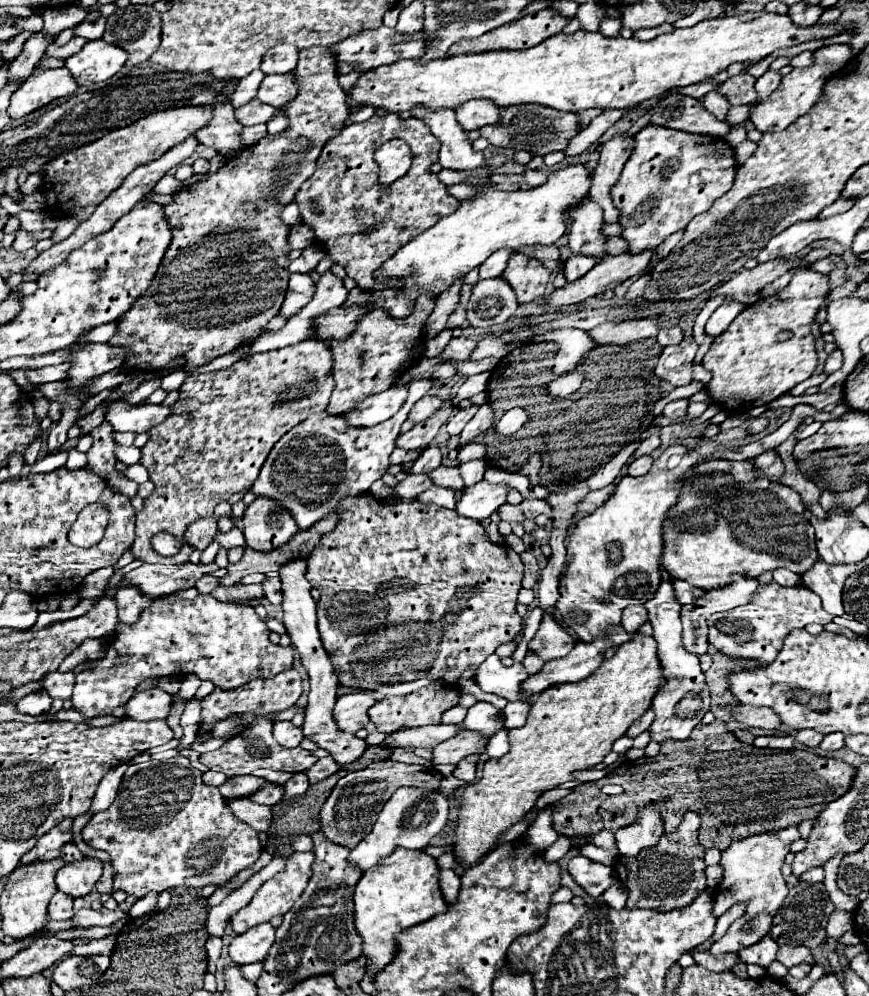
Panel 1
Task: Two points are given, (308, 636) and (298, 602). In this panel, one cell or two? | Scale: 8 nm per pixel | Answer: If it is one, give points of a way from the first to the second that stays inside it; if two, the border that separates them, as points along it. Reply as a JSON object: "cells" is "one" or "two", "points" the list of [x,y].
{"cells":"one","points":[[300,622]]}

